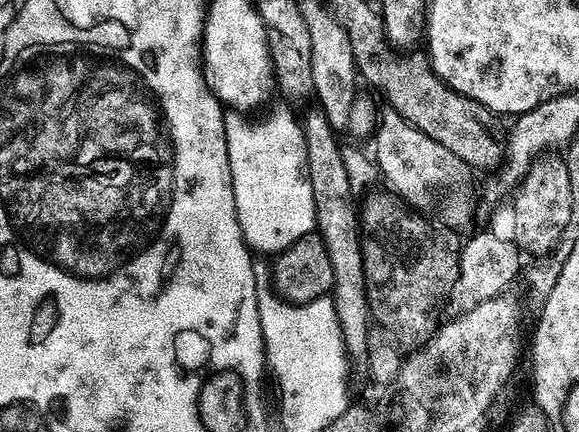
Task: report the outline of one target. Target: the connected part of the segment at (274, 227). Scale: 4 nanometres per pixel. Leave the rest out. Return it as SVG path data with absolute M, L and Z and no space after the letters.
M276 105L261 121L225 120L224 130L234 207L244 241L257 254L279 255L302 239L302 235L316 229L304 126L286 106Z

